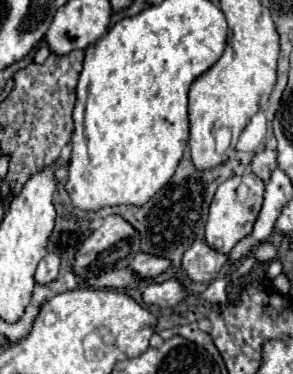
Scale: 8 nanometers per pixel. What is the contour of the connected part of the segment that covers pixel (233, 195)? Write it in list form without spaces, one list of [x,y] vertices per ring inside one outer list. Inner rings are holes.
[[[253,174],[233,176],[217,188],[215,198],[211,202],[207,228],[205,228],[205,240],[207,240],[207,244],[211,244],[211,248],[215,248],[217,252],[229,254],[231,248],[251,232],[255,218],[263,204],[263,190],[265,190],[263,182]]]

